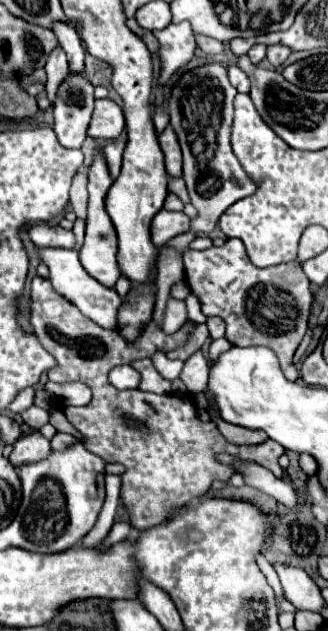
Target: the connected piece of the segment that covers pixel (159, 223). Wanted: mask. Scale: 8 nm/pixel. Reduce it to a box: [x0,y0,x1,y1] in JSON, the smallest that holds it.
[152,210,190,246]

